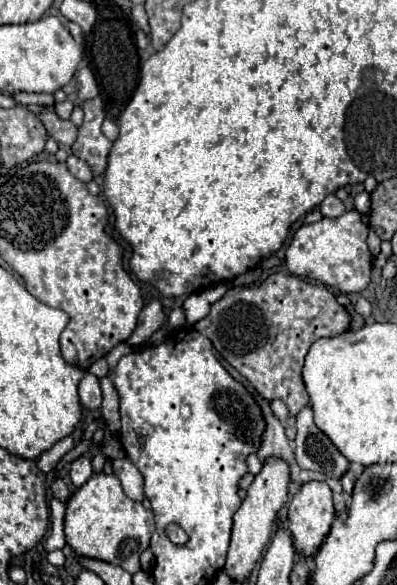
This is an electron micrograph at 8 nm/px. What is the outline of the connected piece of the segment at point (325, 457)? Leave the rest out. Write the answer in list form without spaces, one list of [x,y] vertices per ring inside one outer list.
[[[311,406],[299,412],[295,418],[295,428],[295,458],[301,468],[323,472],[327,478],[341,478],[349,470],[349,460],[315,426]]]

